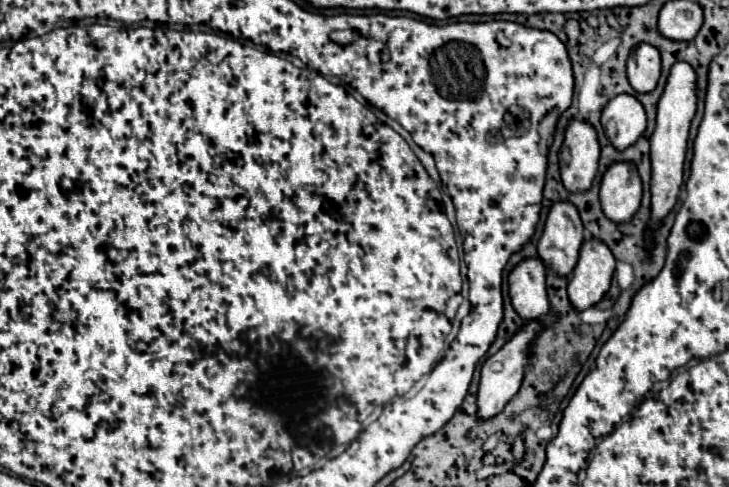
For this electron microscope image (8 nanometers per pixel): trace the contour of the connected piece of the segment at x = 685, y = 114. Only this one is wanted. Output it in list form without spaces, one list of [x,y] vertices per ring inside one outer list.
[[[675,63],[675,67],[671,67],[669,71],[667,85],[657,103],[657,127],[651,135],[651,167],[653,167],[651,221],[655,227],[673,209],[677,201],[679,187],[683,183],[683,161],[685,161],[685,149],[687,149],[687,135],[689,135],[689,125],[695,117],[695,109],[697,109],[695,69],[689,63]]]

